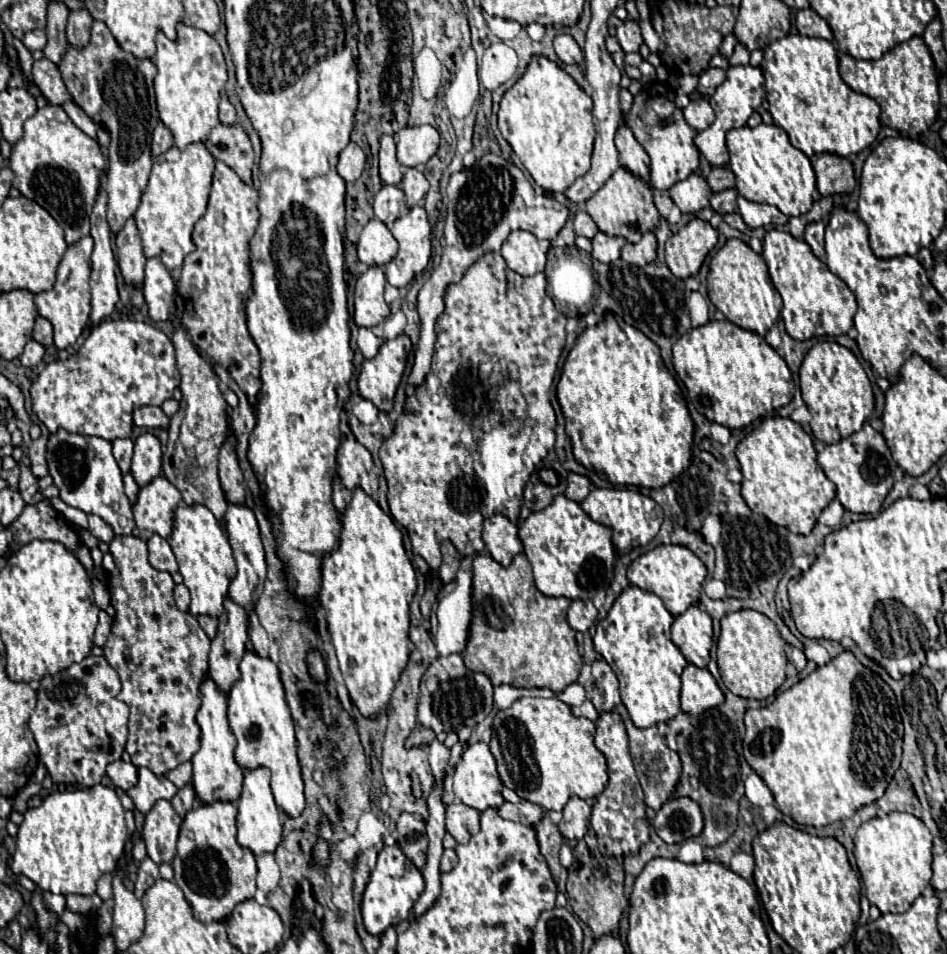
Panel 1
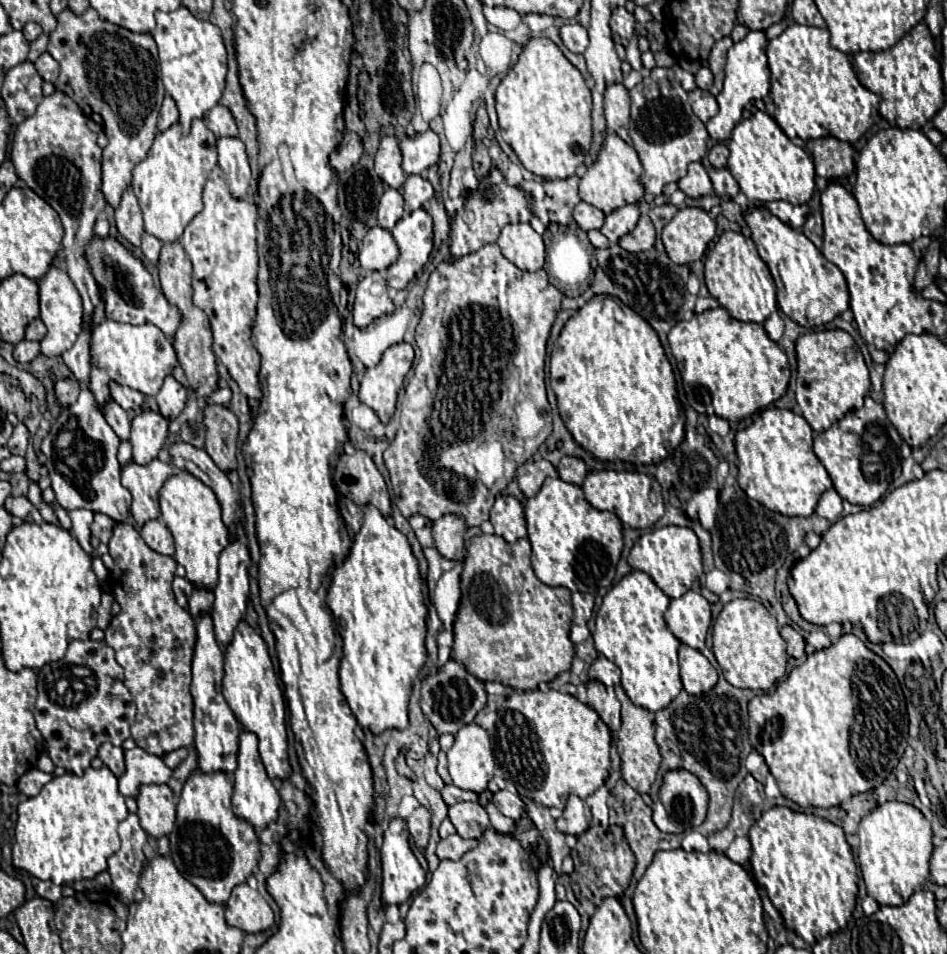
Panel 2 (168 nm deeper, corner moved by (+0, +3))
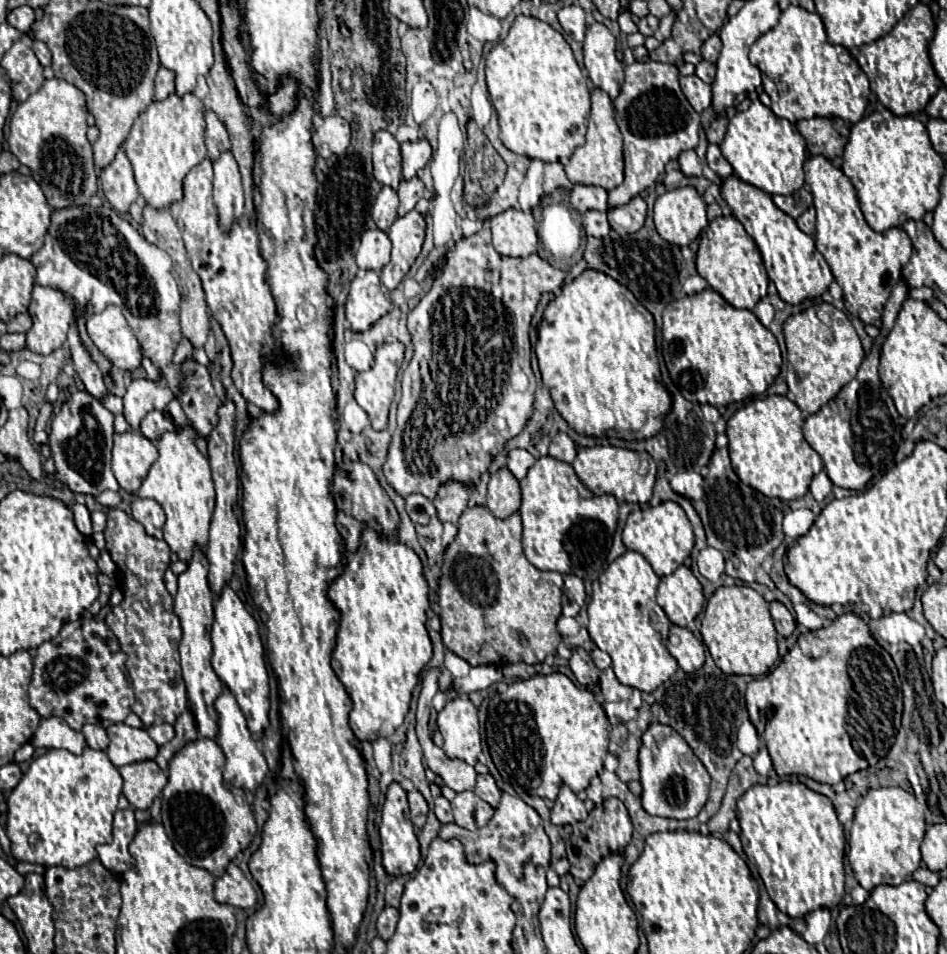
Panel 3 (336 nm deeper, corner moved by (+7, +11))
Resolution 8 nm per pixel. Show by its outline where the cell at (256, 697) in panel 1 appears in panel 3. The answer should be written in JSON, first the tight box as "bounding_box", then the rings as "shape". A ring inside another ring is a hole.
{"bounding_box":[211,587,269,737],"shape":[[[225,587],[215,603],[215,623],[211,629],[211,641],[213,641],[211,663],[217,677],[235,695],[247,719],[249,731],[261,737],[269,729],[269,675],[263,659],[265,657],[263,643],[259,639],[255,619],[247,613],[241,599],[231,591],[231,587]]]}

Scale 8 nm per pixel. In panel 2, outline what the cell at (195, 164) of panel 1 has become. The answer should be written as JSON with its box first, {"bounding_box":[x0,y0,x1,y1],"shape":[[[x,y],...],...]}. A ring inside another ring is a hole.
{"bounding_box":[132,119,216,243],"shape":[[[194,119],[188,135],[182,133],[180,123],[156,133],[148,155],[144,161],[136,163],[132,171],[132,189],[144,213],[144,229],[162,243],[178,241],[188,221],[192,221],[202,211],[202,189],[214,167],[216,137],[206,127],[204,119]]]}

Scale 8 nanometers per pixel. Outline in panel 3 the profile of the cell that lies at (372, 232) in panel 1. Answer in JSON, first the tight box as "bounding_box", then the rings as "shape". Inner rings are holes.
{"bounding_box":[355,229,391,273],"shape":[[[367,229],[361,235],[361,245],[355,253],[357,265],[361,269],[373,269],[379,273],[389,263],[389,255],[391,255],[391,241],[385,231]]]}

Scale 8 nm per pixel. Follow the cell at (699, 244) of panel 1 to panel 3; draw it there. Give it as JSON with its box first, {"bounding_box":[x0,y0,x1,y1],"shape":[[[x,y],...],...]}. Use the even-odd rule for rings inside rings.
{"bounding_box":[655,187,707,247],"shape":[[[693,187],[667,191],[655,201],[657,233],[677,247],[693,243],[707,227],[707,205]]]}

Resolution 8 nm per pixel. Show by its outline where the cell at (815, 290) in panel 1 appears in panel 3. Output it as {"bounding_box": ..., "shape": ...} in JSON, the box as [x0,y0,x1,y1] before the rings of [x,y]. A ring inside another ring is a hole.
{"bounding_box":[721,177,835,305],"shape":[[[729,177],[727,183],[723,183],[721,195],[731,207],[735,219],[743,223],[749,237],[757,243],[769,279],[775,283],[777,293],[783,301],[799,305],[807,299],[819,299],[825,291],[829,291],[829,285],[835,281],[831,267],[827,265],[823,255],[815,249],[813,239],[797,227],[795,219],[791,219],[789,215],[775,207],[771,195],[749,183],[739,181],[737,177]]]}

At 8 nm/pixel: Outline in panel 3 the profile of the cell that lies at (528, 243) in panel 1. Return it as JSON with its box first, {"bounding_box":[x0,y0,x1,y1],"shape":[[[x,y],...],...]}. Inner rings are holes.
{"bounding_box":[491,209,539,257],"shape":[[[507,209],[491,219],[493,247],[507,257],[529,257],[537,253],[539,239],[531,213]]]}

